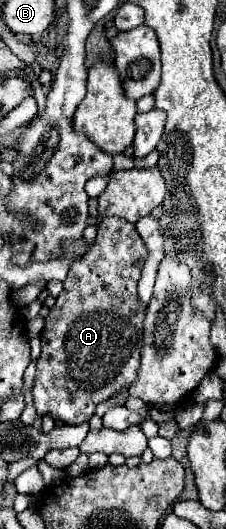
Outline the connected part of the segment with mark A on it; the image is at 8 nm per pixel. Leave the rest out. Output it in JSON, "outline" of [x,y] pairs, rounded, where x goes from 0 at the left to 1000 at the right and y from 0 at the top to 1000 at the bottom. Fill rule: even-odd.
{"outline":[[[500,408],[447,416],[420,461],[358,491],[314,499],[288,544],[243,567],[243,578],[226,582],[226,594],[208,597],[199,620],[181,628],[190,658],[164,681],[164,711],[146,730],[146,764],[181,790],[226,786],[235,794],[270,794],[288,802],[358,802],[420,783],[420,767],[438,760],[588,726],[633,650],[642,582],[606,563],[606,529],[624,522],[642,488],[650,469],[597,427],[544,412]]]}

